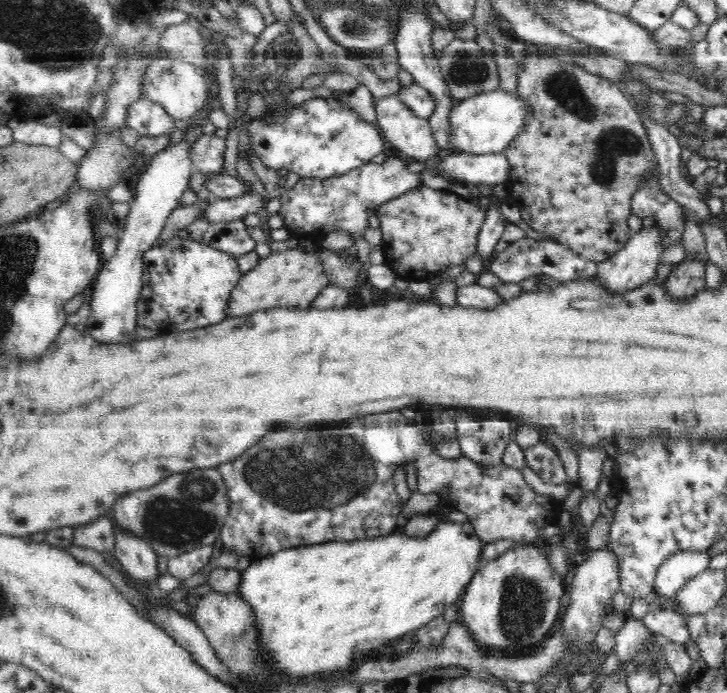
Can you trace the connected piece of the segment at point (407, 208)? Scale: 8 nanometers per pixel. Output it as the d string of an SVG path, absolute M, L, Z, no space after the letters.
M422 183L402 196L384 202L378 206L375 214L380 220L382 231L381 250L385 256L385 264L388 265L402 280L427 280L443 273L452 266L465 264L477 254L477 236L482 228L482 222L486 218L488 210L488 198L483 199L480 205L472 203L466 198L448 191L432 190Z

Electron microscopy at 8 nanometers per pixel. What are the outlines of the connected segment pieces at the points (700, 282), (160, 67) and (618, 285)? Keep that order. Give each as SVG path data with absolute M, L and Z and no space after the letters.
M684 258L684 260L673 266L665 282L666 292L669 298L678 302L690 300L698 292L702 292L706 286L705 266L701 260L695 258Z
M151 55L142 78L143 96L152 102L161 104L164 110L175 119L192 118L208 100L208 81L193 64L168 57Z
M657 224L650 228L640 228L638 232L632 234L632 238L628 238L628 242L624 244L622 250L612 254L608 260L597 263L595 278L611 294L622 294L624 290L640 288L650 278L656 276L656 268L658 268L660 255L663 251L663 246L661 246L662 237L663 234L661 234Z

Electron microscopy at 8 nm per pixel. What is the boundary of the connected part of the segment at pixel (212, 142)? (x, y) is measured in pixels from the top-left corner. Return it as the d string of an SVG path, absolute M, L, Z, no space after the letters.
M214 134L199 136L191 146L190 161L194 171L203 173L218 173L224 166L224 153L226 152L225 139Z

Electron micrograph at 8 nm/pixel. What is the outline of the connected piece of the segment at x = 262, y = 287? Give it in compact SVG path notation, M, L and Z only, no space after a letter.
M320 247L314 251L302 249L287 249L275 251L266 258L260 259L259 263L243 273L238 284L230 293L225 318L238 318L248 316L260 310L270 308L308 308L323 288L329 285L327 274L319 260Z

